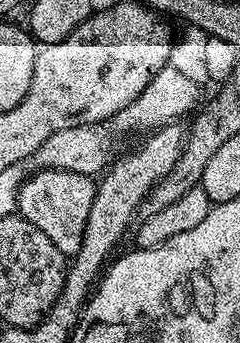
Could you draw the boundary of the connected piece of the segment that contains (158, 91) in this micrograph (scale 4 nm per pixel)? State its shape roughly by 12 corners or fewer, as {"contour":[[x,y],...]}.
{"contour":[[166,65],[108,124],[52,133],[36,170],[99,175],[114,134],[148,132],[197,109],[201,87]]}

